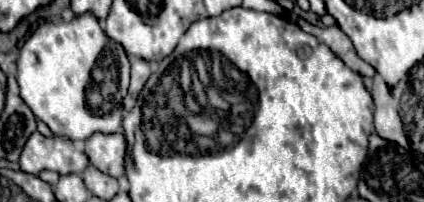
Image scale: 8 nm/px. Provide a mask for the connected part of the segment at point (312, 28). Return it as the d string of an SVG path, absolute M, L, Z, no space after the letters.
M299 17L297 23L303 31L307 31L307 33L315 35L319 41L323 41L349 69L357 71L363 77L373 77L375 75L375 69L369 63L365 63L363 59L357 57L351 39L337 25L335 27L317 27L317 25L307 23L303 17Z

